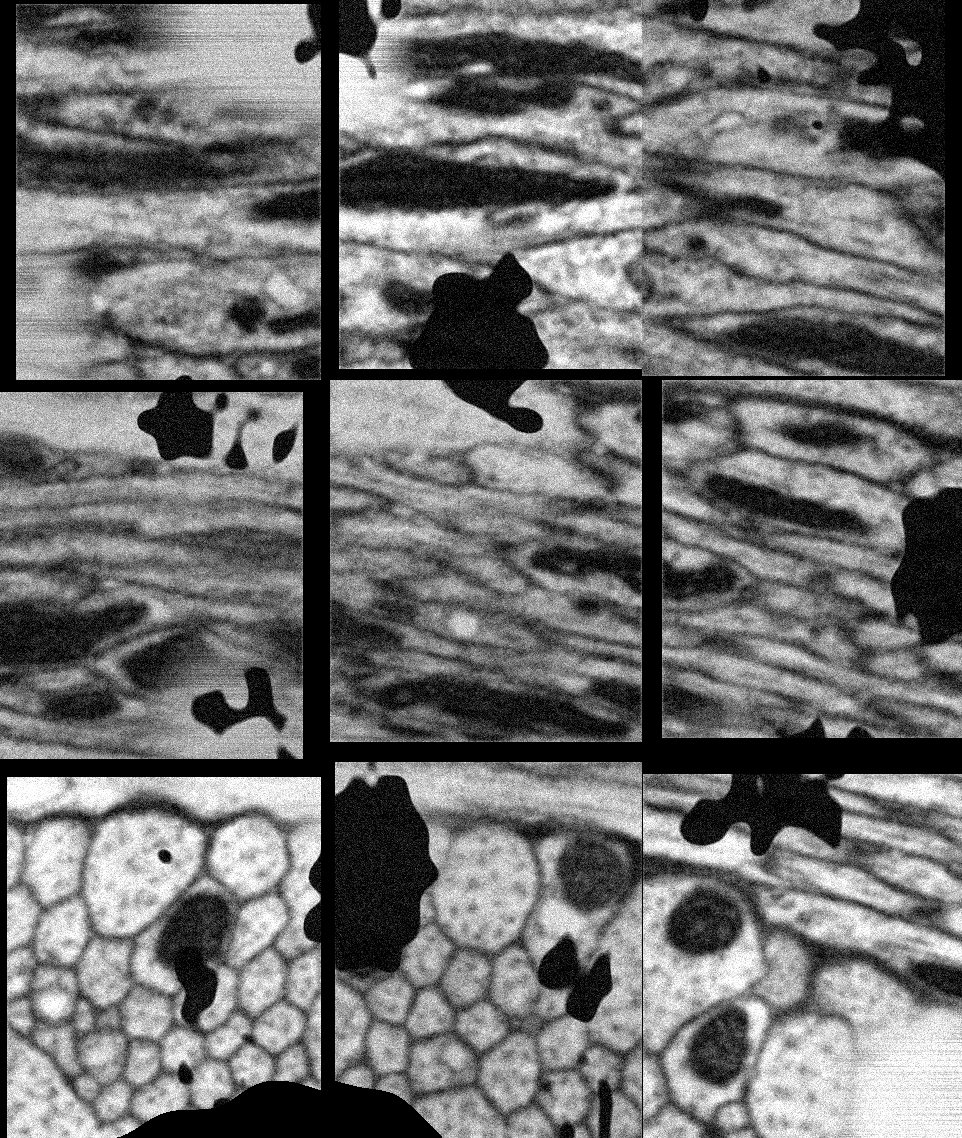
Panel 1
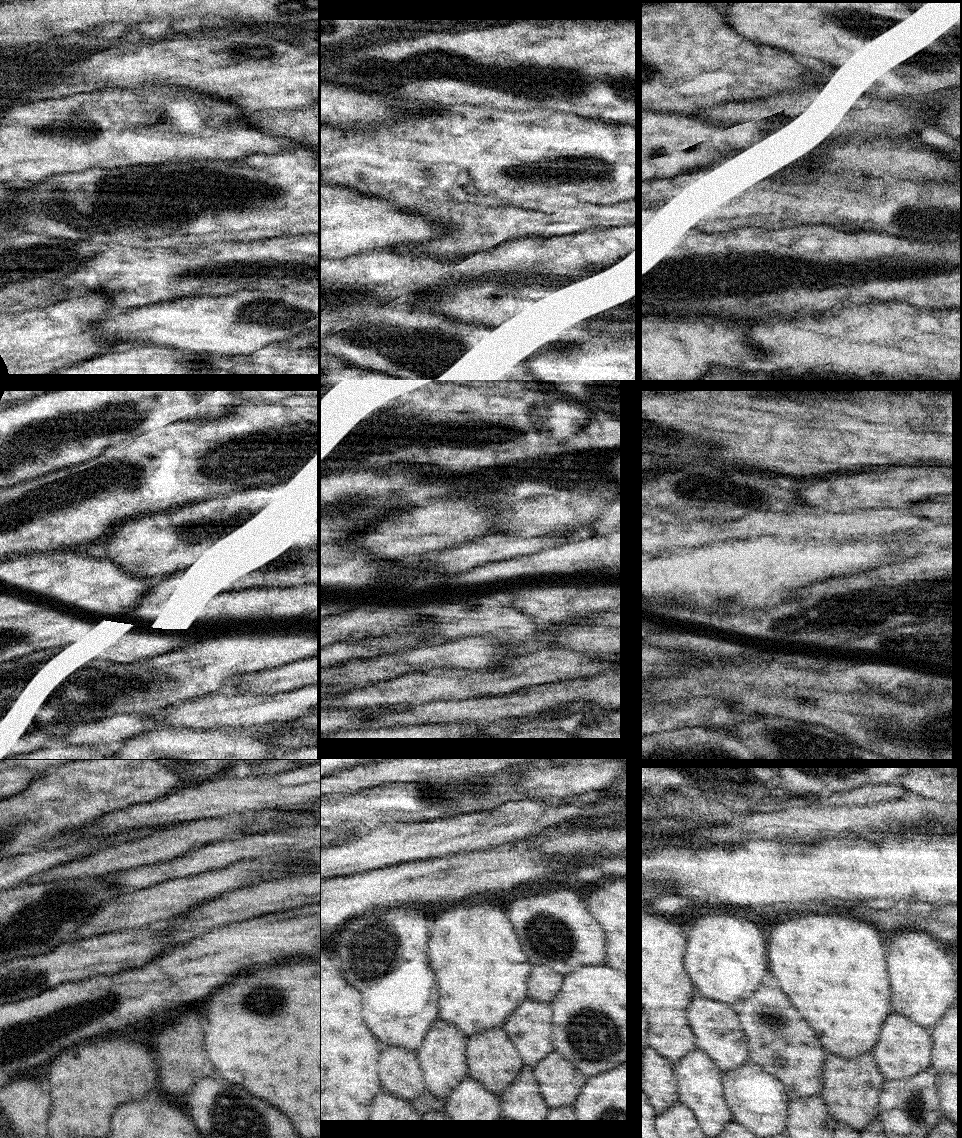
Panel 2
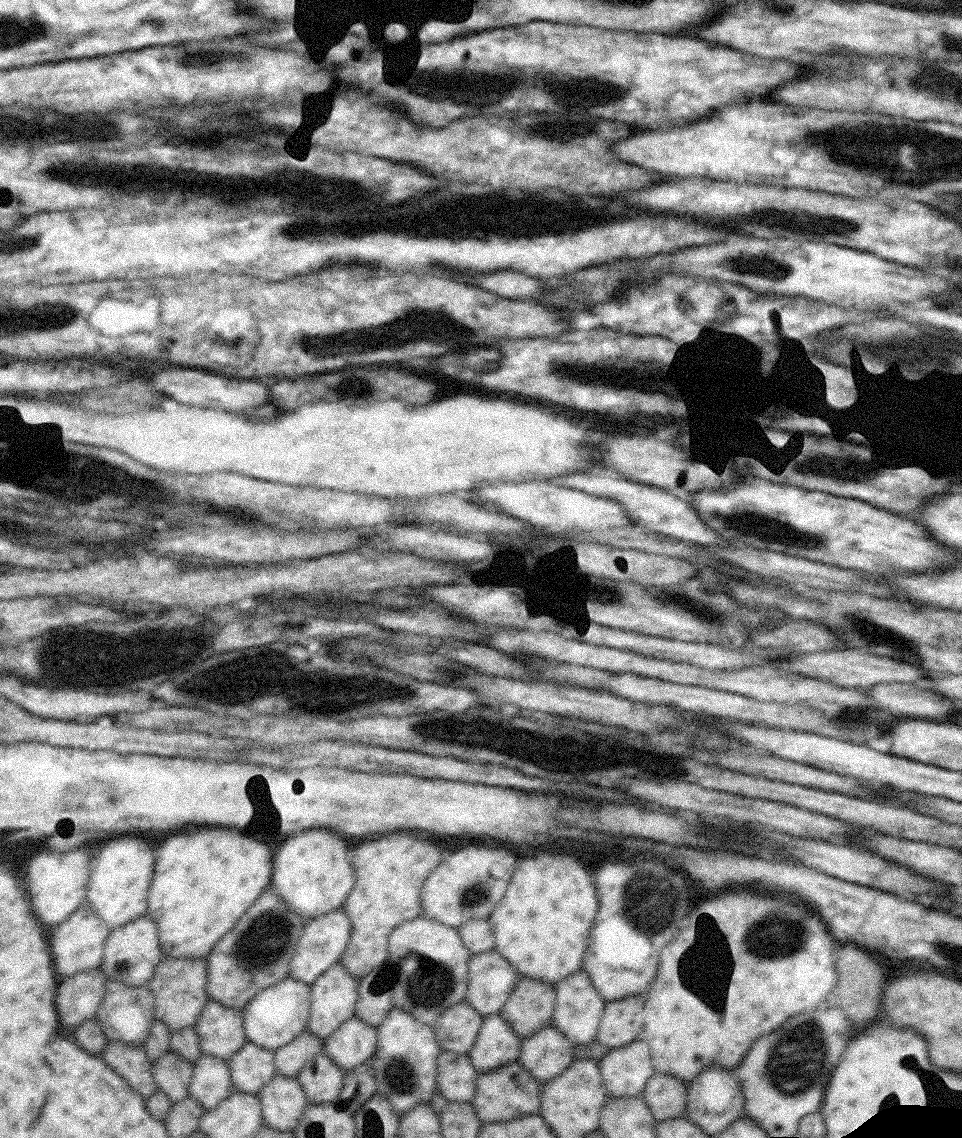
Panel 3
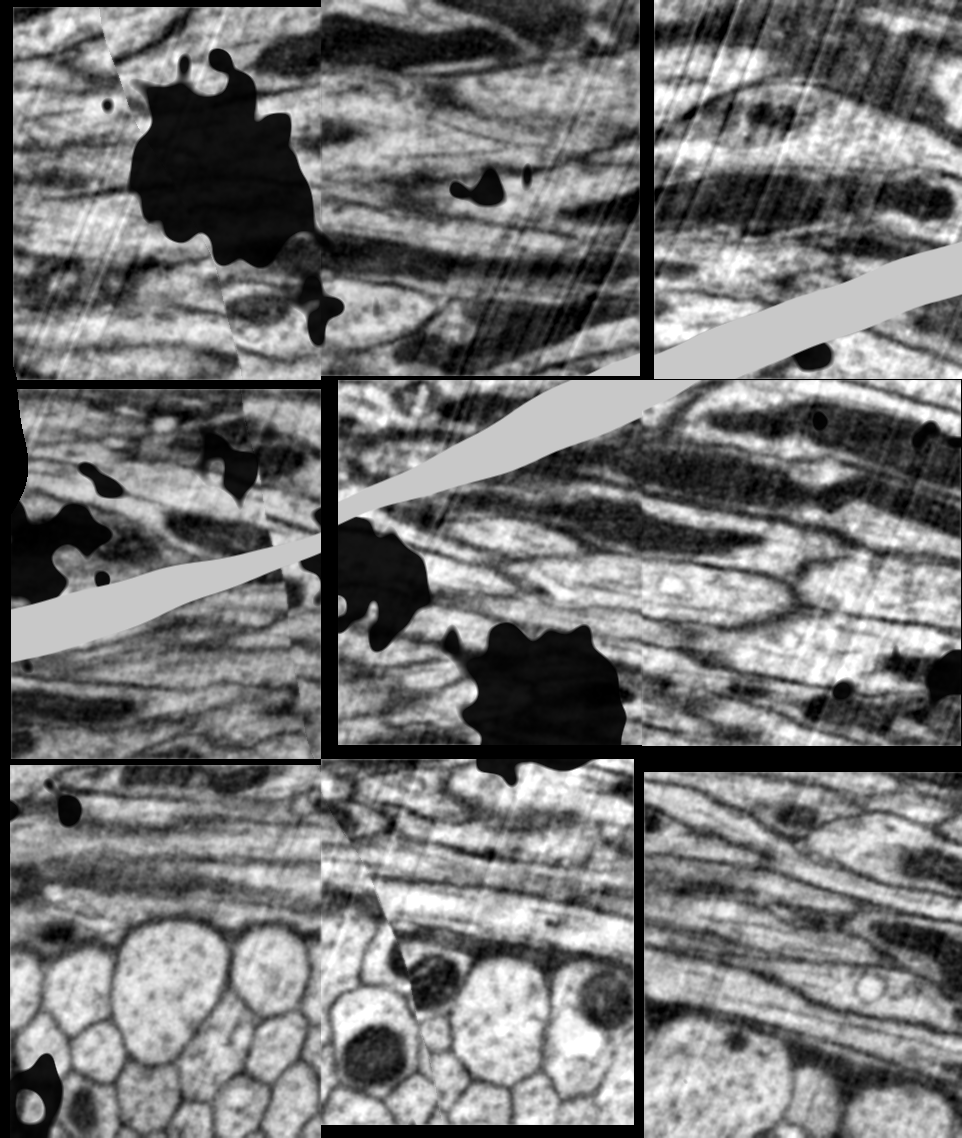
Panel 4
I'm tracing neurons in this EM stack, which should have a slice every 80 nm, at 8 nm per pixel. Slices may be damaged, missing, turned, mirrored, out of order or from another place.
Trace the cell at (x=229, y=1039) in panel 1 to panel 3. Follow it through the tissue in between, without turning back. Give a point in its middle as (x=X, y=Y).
(x=287, y=1061)

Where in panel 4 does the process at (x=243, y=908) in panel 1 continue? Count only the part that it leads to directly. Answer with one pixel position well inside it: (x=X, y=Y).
(x=276, y=1043)

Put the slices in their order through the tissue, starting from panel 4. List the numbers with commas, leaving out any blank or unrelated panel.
4, 2, 3, 1

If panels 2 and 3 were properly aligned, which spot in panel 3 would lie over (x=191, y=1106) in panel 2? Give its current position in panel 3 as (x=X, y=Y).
(x=846, y=1045)

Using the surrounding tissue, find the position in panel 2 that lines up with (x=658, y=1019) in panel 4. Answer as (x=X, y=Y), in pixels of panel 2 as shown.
(x=329, y=954)

